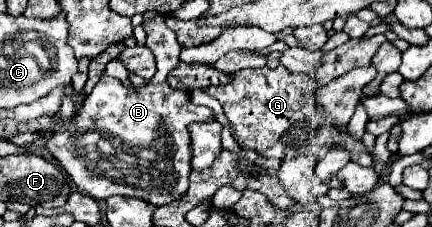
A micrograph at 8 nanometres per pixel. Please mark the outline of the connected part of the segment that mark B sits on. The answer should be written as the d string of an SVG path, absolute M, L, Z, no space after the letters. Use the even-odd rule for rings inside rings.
M154 16L142 26L146 30L146 46L155 56L156 76L146 86L130 90L122 86L120 80L104 74L76 116L76 132L108 132L124 140L124 144L72 144L72 132L70 142L66 140L68 132L54 132L56 136L50 140L52 144L44 144L44 148L54 160L60 162L78 190L94 200L106 200L120 194L150 200L150 204L162 206L182 196L188 186L188 176L192 172L188 126L192 122L214 120L214 114L210 108L194 106L188 92L168 86L166 76L178 66L182 48L163 17ZM58 134L64 134L64 142ZM160 138L164 138L164 142L156 144Z

